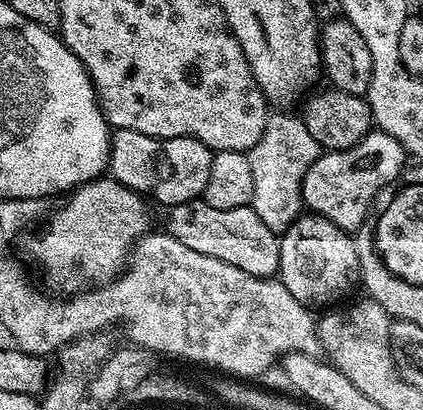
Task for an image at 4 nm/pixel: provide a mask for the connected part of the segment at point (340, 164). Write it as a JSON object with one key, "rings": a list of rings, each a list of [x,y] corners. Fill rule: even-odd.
{"rings":[[[371,129],[362,140],[348,149],[319,154],[302,182],[303,204],[313,214],[324,216],[342,231],[357,232],[367,215],[371,214],[373,207],[370,206],[374,198],[381,193],[382,187],[401,176],[407,163],[406,150],[400,141],[396,141],[396,137],[388,137],[388,133]]]}

